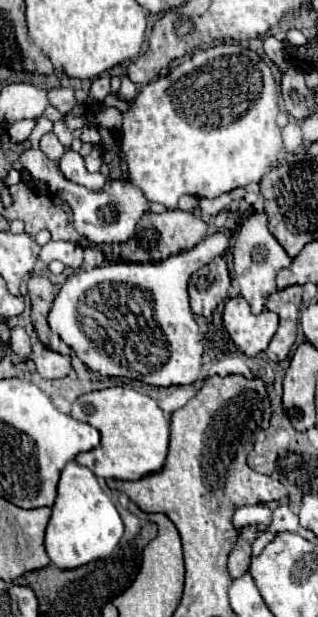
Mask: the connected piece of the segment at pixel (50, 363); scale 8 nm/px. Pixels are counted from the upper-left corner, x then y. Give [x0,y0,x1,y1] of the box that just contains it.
[32,344,72,378]

